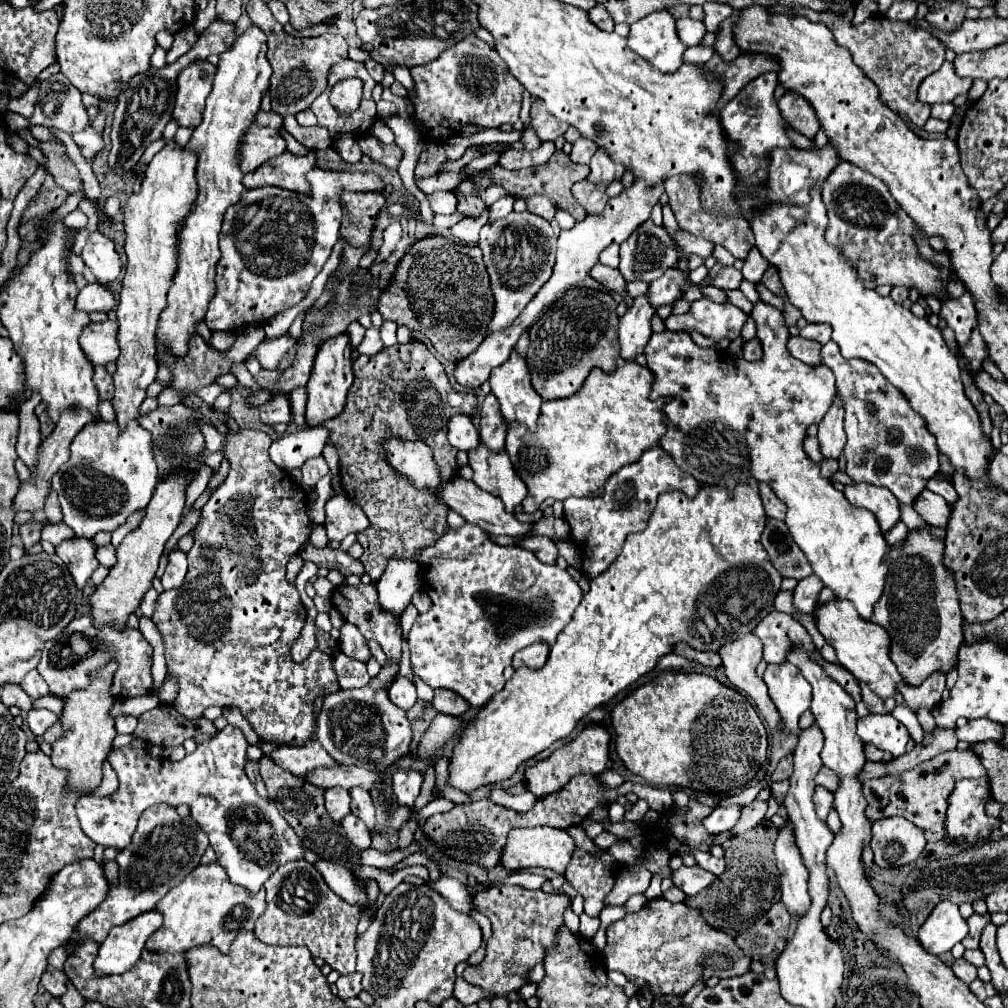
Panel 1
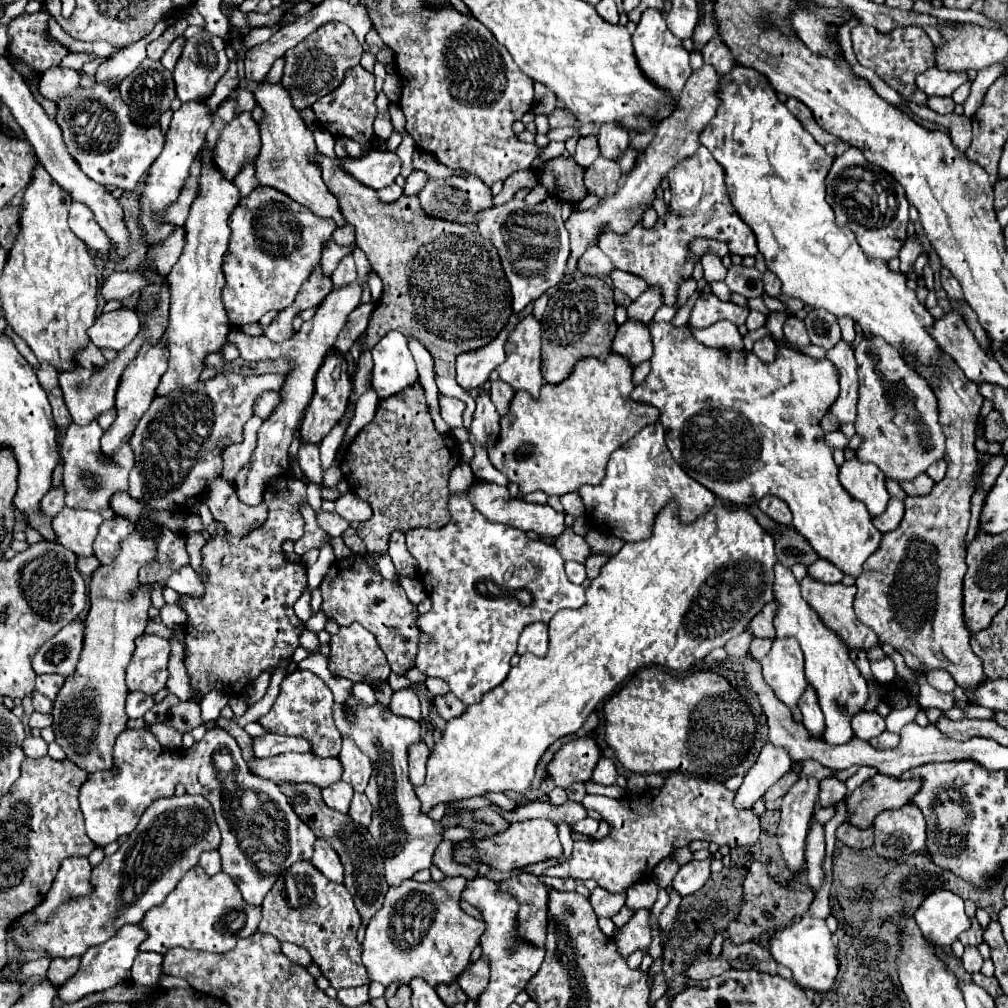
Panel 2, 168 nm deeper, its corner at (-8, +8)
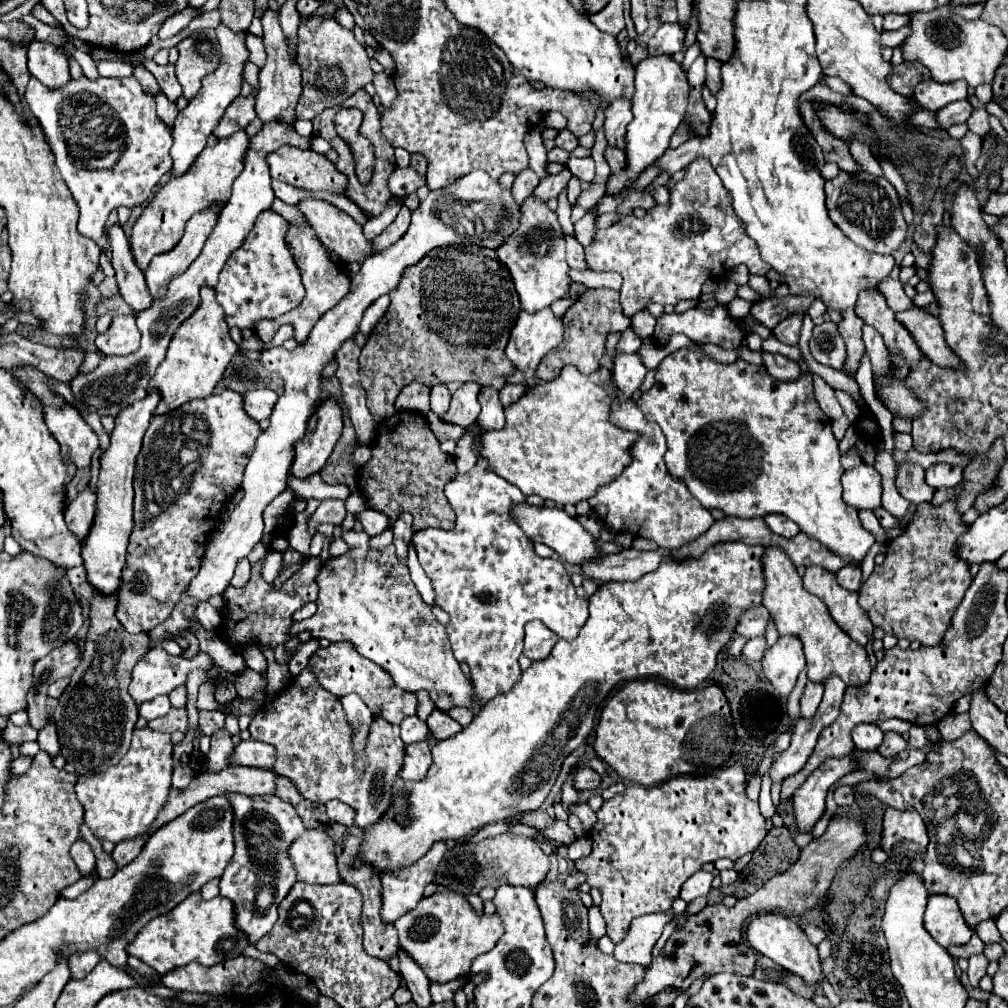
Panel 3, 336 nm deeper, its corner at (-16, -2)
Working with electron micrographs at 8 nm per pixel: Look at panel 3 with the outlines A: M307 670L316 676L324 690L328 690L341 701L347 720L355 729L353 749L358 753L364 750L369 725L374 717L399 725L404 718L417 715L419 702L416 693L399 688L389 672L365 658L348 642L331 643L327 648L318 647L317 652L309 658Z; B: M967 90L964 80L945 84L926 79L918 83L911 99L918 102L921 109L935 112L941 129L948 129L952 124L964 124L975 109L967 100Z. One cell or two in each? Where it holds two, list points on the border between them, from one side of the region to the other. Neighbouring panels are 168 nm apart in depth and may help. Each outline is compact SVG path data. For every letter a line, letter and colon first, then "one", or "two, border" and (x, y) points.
A: two, border (339, 699), (347, 693), (354, 692), (374, 716)
B: two, border (966, 100), (957, 99), (951, 101), (935, 113)

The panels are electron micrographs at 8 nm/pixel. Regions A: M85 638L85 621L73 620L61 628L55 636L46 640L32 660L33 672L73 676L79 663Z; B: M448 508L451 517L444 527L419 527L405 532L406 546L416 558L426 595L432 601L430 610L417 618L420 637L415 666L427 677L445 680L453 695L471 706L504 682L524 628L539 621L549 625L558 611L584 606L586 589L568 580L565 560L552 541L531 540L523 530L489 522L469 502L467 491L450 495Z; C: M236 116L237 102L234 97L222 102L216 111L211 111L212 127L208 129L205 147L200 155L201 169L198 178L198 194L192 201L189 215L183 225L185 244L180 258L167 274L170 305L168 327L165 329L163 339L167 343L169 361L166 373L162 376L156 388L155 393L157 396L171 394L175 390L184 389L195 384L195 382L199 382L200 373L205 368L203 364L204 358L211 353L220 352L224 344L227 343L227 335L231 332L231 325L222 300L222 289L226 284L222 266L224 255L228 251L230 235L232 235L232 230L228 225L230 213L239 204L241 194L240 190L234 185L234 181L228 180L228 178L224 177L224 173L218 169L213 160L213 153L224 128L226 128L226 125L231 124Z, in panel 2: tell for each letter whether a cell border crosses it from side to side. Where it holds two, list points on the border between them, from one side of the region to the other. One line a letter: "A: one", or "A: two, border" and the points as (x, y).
A: one
B: one
C: one

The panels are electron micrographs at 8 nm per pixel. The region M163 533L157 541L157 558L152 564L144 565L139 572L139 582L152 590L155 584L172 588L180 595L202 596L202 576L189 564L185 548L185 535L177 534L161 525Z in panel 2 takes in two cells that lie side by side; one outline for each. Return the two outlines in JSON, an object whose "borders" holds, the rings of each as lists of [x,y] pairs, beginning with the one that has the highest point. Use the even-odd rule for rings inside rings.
{"borders":[[[[161,525],[163,533],[157,541],[157,558],[152,564],[144,565],[139,572],[139,582],[152,590],[155,584],[167,584],[172,573],[179,571],[189,563],[189,554],[185,548],[185,535],[177,534]]],[[[186,563],[182,568],[179,568],[179,571],[172,573],[164,586],[172,588],[180,595],[197,597],[204,594],[204,586],[201,579],[202,576],[197,575],[192,565]]]]}

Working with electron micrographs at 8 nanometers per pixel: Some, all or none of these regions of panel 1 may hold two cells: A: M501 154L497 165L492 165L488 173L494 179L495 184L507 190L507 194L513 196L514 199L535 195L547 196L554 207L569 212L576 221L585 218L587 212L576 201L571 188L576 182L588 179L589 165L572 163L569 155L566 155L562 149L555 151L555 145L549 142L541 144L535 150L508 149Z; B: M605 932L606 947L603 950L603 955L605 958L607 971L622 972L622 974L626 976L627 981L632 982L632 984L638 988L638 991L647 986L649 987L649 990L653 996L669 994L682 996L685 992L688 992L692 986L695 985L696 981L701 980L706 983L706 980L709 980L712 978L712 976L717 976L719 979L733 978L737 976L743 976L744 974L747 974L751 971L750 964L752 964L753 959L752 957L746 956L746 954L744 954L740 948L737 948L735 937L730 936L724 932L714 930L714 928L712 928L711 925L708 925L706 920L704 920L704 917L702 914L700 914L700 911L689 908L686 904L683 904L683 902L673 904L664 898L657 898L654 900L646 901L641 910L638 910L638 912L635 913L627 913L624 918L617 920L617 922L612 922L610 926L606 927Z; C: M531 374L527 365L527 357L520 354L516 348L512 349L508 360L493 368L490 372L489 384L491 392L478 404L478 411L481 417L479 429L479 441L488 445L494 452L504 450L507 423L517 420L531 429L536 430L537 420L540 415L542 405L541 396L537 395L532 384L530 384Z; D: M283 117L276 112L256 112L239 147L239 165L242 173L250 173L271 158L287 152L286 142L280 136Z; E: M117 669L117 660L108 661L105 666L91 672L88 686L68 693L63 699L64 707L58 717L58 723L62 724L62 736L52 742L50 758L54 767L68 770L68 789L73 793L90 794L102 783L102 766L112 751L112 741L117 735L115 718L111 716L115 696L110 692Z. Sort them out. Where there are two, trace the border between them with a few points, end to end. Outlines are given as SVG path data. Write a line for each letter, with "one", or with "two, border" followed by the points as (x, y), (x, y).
A: two, border (555, 151), (545, 163), (539, 165), (522, 167), (519, 170), (496, 166)
B: one
C: two, border (491, 393), (497, 399), (499, 410), (507, 422)
D: one
E: one

